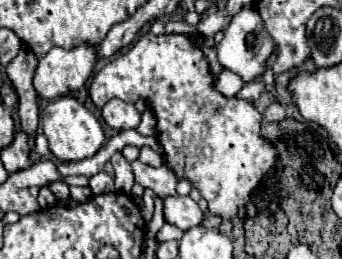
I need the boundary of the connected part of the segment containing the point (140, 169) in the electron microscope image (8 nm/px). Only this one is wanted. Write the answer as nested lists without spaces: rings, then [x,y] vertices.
[[[134,160],[132,172],[134,172],[134,178],[140,186],[152,188],[154,194],[160,196],[162,200],[166,200],[170,196],[178,196],[178,192],[176,192],[178,176],[166,164],[162,164],[160,168],[152,168],[152,166],[146,166],[146,164]]]

